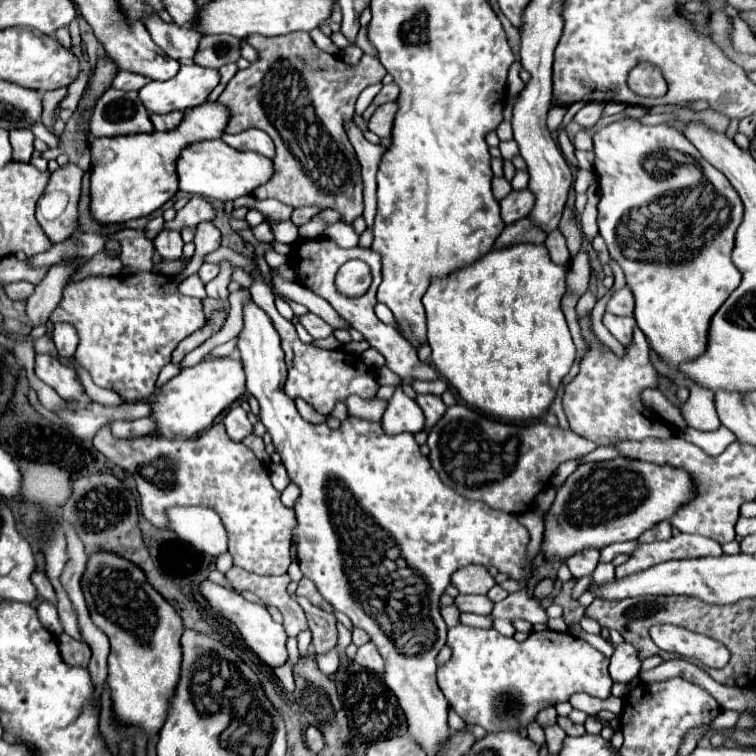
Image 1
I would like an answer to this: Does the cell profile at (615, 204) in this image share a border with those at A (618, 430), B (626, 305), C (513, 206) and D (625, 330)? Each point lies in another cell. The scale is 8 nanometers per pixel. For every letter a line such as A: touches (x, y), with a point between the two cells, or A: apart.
A: touches (645, 337)
B: touches (633, 299)
C: apart
D: touches (635, 321)

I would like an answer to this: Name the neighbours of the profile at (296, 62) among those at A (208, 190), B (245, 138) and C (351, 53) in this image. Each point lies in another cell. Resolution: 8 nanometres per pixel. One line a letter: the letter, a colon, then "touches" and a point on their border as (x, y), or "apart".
A: touches (266, 181)
B: touches (257, 129)
C: touches (348, 63)

